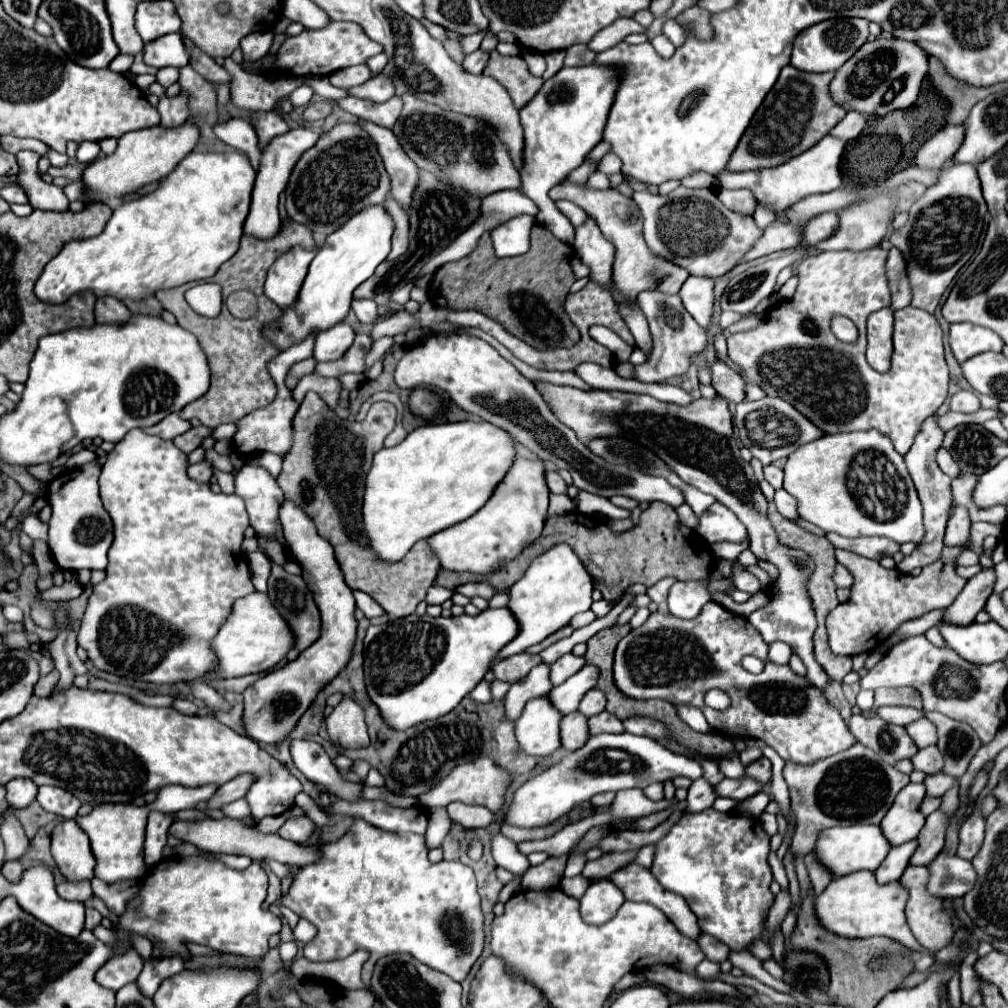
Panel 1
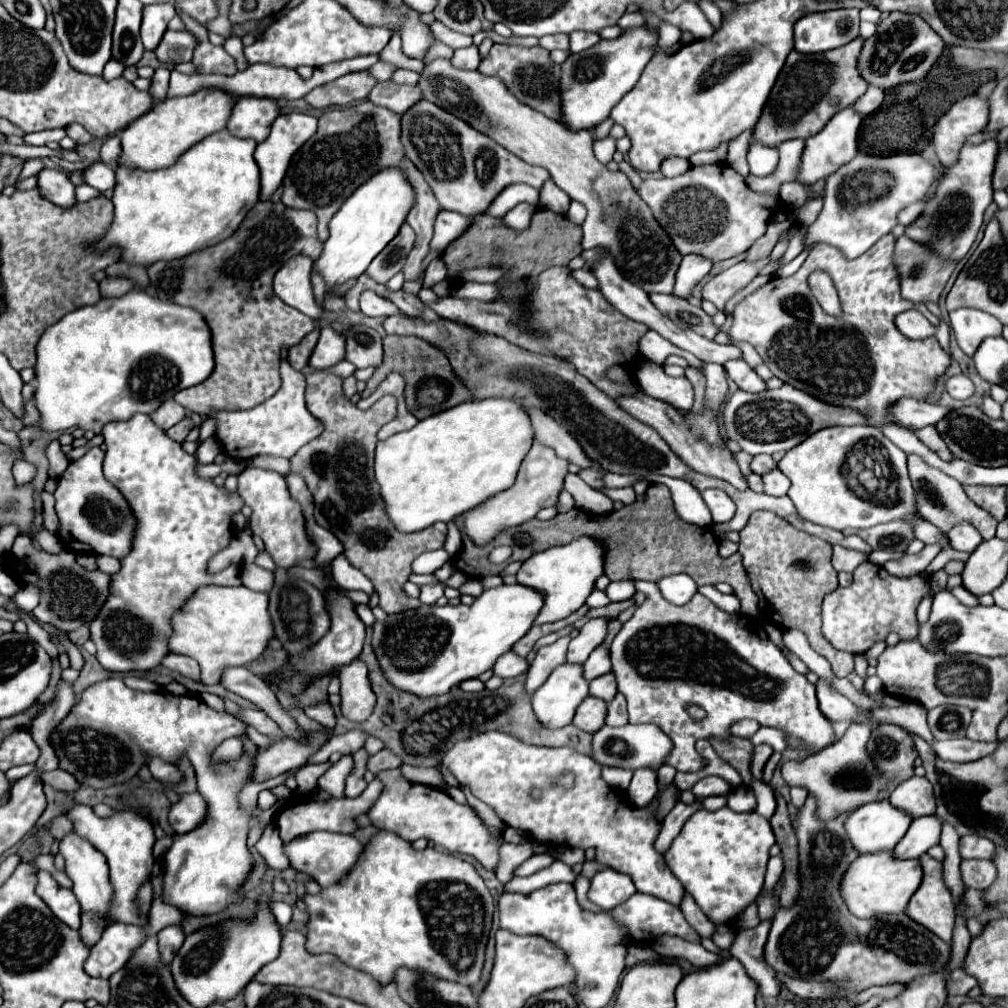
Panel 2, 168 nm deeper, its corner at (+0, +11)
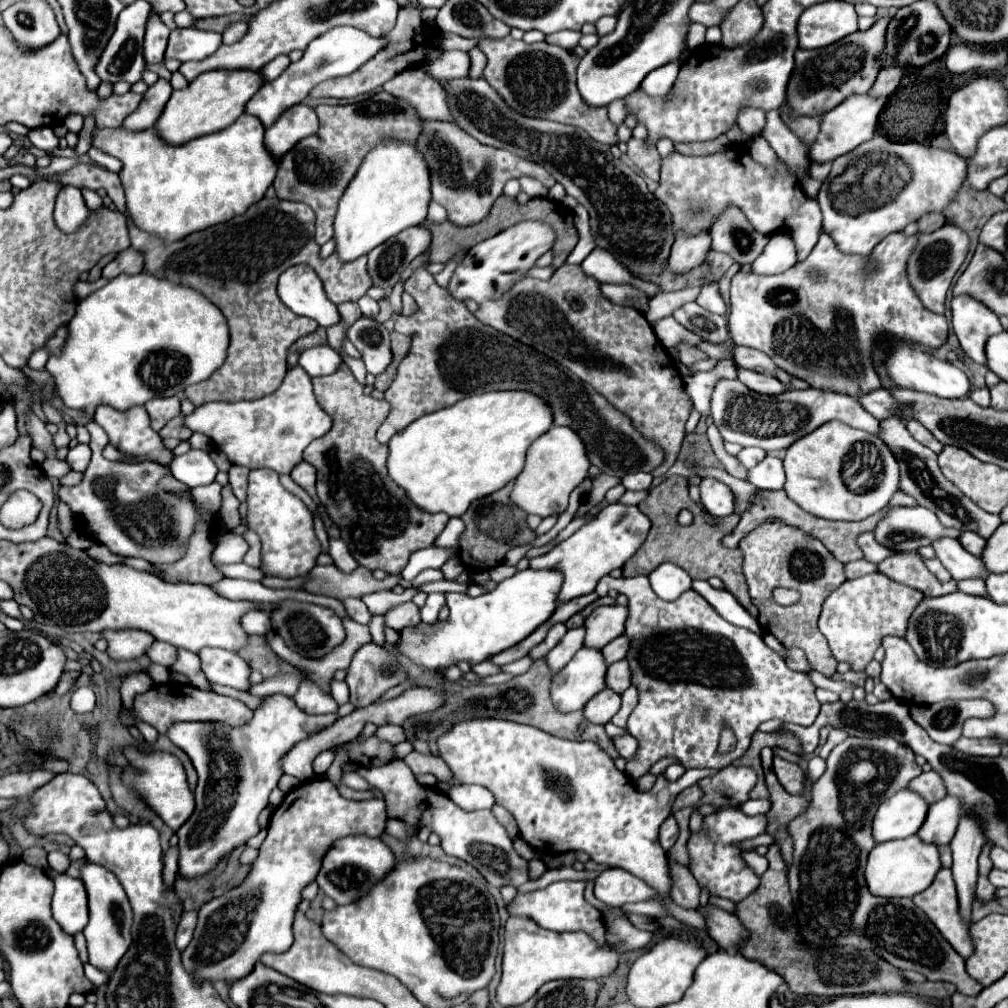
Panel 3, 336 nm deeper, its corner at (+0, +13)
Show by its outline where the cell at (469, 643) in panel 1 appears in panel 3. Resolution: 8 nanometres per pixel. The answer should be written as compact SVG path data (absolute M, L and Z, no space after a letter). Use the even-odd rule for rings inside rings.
M521 570L517 572L513 578L507 578L503 582L497 584L495 590L479 596L479 598L471 598L467 594L453 594L453 592L445 593L446 605L449 608L449 622L437 622L433 626L429 624L419 624L415 630L407 628L401 632L401 642L395 646L401 654L405 654L411 662L425 666L427 670L437 672L443 666L451 666L457 664L459 660L465 662L483 662L493 654L499 654L515 644L519 644L521 640L525 640L531 632L535 632L539 628L539 624L543 624L545 620L549 620L549 616L555 612L557 606L557 596L563 584L563 572L561 570Z

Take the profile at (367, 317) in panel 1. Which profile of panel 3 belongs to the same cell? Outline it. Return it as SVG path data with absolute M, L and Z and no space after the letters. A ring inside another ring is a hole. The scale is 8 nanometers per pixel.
M363 296L363 298L359 300L359 306L361 306L361 312L363 312L365 316L369 316L369 318L373 318L373 316L379 314L379 304L377 304L373 298L369 298L369 296Z

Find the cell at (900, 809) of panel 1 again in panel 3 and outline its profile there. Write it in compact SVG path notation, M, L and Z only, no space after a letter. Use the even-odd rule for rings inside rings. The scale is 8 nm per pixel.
M923 772L921 776L909 782L909 788L921 794L925 800L929 800L929 804L941 800L947 794L945 782L941 780L941 776L937 776L937 772Z

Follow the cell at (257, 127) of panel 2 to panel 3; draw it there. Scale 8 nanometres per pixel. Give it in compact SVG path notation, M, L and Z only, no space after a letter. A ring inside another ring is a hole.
M337 26L325 34L321 34L319 38L315 38L303 58L299 62L293 62L277 80L273 82L267 82L249 102L247 102L247 108L245 112L247 114L253 114L257 116L265 128L269 128L279 116L281 112L285 112L285 108L291 108L293 104L299 104L303 102L309 92L325 82L325 80L331 80L331 78L341 78L341 76L349 76L351 72L355 72L357 68L361 68L365 62L369 62L379 50L381 46L385 45L387 40L383 38L373 38L369 36L367 32L363 30L357 30L353 26Z

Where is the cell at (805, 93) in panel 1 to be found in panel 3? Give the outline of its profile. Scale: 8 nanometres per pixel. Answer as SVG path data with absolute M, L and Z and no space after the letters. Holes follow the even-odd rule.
M891 16L879 18L869 30L853 32L843 40L819 48L819 50L797 50L795 70L787 88L787 104L795 116L825 114L839 106L845 98L853 94L867 94L881 70L881 48L885 48L885 28Z

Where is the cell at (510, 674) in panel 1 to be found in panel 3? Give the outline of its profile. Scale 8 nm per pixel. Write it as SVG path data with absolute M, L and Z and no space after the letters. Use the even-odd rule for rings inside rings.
M491 662L473 664L471 670L473 670L477 676L491 676L491 674L499 674L499 666L495 666L495 664L491 664Z

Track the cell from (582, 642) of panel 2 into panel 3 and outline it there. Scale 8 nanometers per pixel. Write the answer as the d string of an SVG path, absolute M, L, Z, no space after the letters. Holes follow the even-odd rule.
M599 606L593 610L593 614L585 620L587 636L585 636L585 646L589 648L603 648L617 636L621 636L625 630L625 620L627 620L627 606Z

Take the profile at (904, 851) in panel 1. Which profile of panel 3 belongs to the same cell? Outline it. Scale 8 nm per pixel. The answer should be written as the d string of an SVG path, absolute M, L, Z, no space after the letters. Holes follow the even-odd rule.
M947 794L939 802L931 804L927 820L923 828L917 832L917 836L925 842L949 844L951 838L955 836L959 818L961 818L961 800Z

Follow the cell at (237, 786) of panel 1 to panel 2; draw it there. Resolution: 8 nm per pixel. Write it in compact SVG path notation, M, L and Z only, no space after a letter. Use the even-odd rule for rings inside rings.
M309 732L309 742L299 744L291 742L289 738L283 738L281 742L273 742L269 748L259 750L253 758L253 782L263 782L273 776L279 776L291 768L303 766L311 754L319 750L319 746L325 742L325 736L319 732Z

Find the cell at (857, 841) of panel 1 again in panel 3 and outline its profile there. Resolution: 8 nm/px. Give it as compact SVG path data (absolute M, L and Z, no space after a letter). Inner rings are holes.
M905 788L885 800L873 820L875 842L887 842L917 834L929 812L929 804L917 792Z

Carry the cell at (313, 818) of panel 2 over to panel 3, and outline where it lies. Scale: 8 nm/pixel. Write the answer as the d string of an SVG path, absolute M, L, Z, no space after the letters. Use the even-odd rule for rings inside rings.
M329 780L301 784L275 808L267 838L247 878L199 910L195 936L181 954L183 966L201 980L231 982L247 976L263 952L289 950L301 890L315 880L325 852L349 834L375 838L385 830L385 822L387 812L381 798L353 802L343 798Z

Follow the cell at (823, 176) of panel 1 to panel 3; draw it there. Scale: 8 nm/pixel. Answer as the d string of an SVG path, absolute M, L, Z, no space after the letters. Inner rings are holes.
M861 94L861 96L849 96L847 100L843 100L841 106L829 110L823 116L823 124L821 124L821 132L817 142L811 146L811 160L815 162L831 162L851 150L855 150L859 144L871 140L877 134L877 122L879 122L879 114L885 108L885 98L873 98L869 94Z

